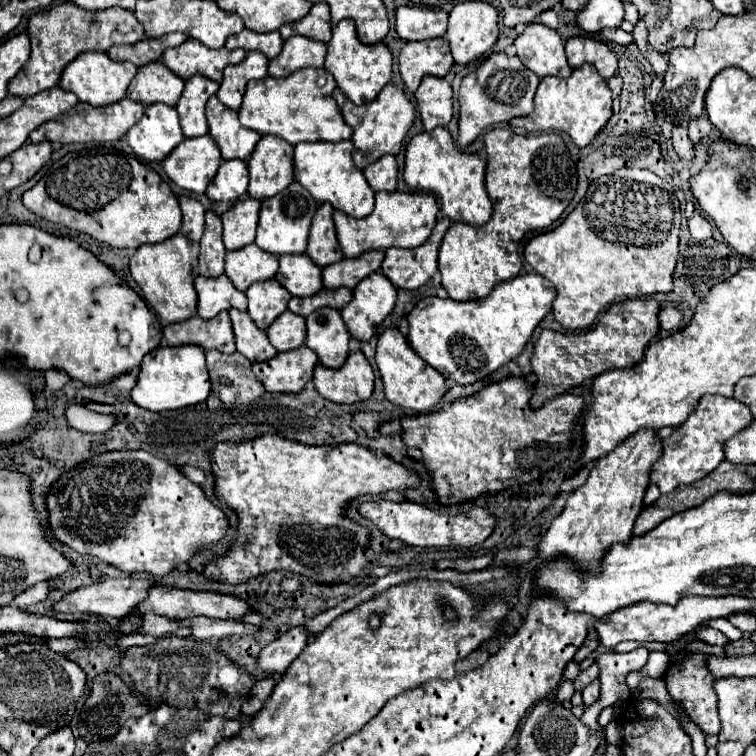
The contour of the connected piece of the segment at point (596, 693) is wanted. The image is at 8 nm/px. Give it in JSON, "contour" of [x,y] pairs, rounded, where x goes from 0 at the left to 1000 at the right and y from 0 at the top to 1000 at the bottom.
{"contour":[[[786,899],[783,905],[778,905],[778,907],[770,913],[770,923],[772,923],[772,931],[775,931],[775,934],[786,931],[786,929],[794,923],[794,902]]]}

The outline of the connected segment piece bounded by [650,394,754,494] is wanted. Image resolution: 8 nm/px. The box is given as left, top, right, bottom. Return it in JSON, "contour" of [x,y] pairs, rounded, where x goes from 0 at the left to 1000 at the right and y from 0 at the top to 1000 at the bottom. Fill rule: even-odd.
{"contour":[[[952,521],[931,524],[923,532],[923,540],[910,550],[910,556],[876,582],[878,601],[862,616],[860,635],[873,646],[876,653],[894,648],[899,640],[918,640],[921,635],[939,627],[958,608],[958,585],[971,574],[981,571],[995,561],[995,545],[987,534],[979,534],[971,526],[958,526]]]}

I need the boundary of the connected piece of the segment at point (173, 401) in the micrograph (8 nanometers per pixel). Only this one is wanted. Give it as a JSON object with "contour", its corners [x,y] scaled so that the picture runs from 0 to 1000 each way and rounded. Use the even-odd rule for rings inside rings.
{"contour":[[[235,458],[235,460],[206,460],[193,468],[185,481],[185,497],[175,513],[175,532],[198,545],[238,542],[270,532],[278,521],[278,503],[270,479],[270,463],[265,458]]]}

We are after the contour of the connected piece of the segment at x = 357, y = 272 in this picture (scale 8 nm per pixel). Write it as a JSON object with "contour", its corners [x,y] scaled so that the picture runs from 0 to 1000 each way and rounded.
{"contour":[[[484,333],[481,339],[474,341],[455,341],[444,349],[437,349],[426,357],[426,373],[431,384],[439,381],[468,381],[476,370],[489,365],[492,360],[500,360],[508,344],[508,333]]]}

